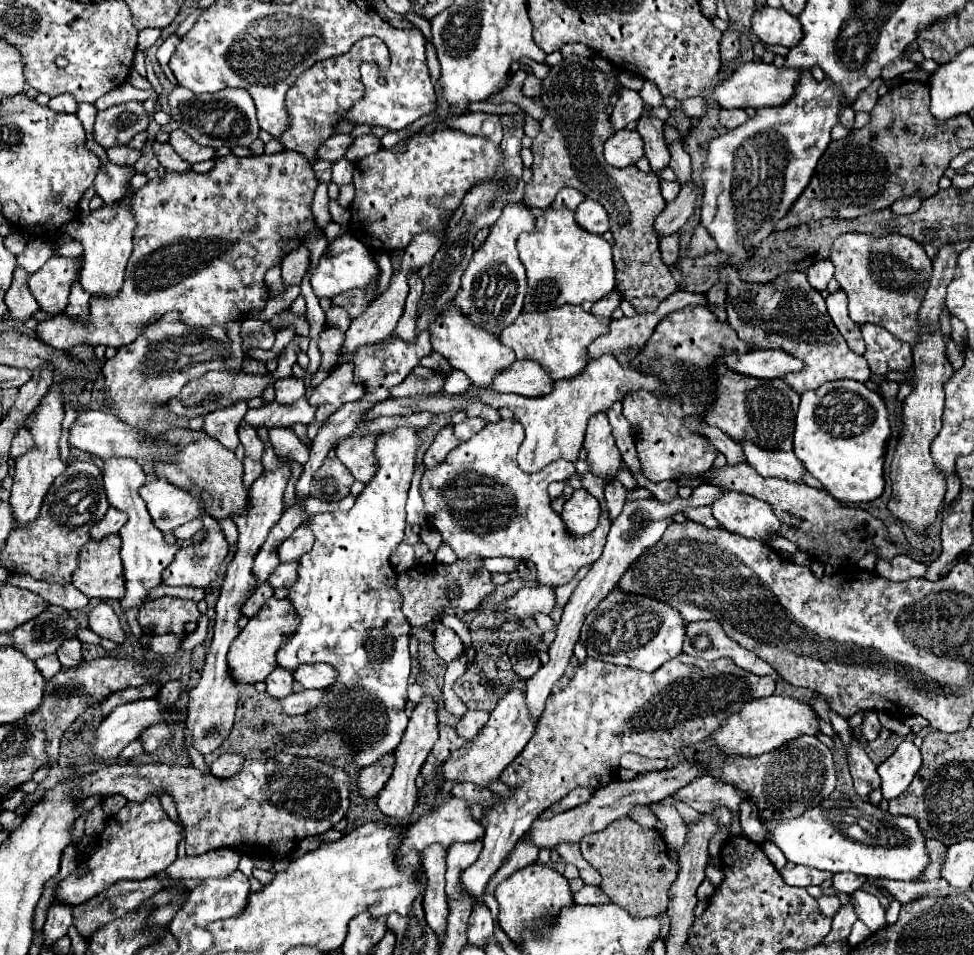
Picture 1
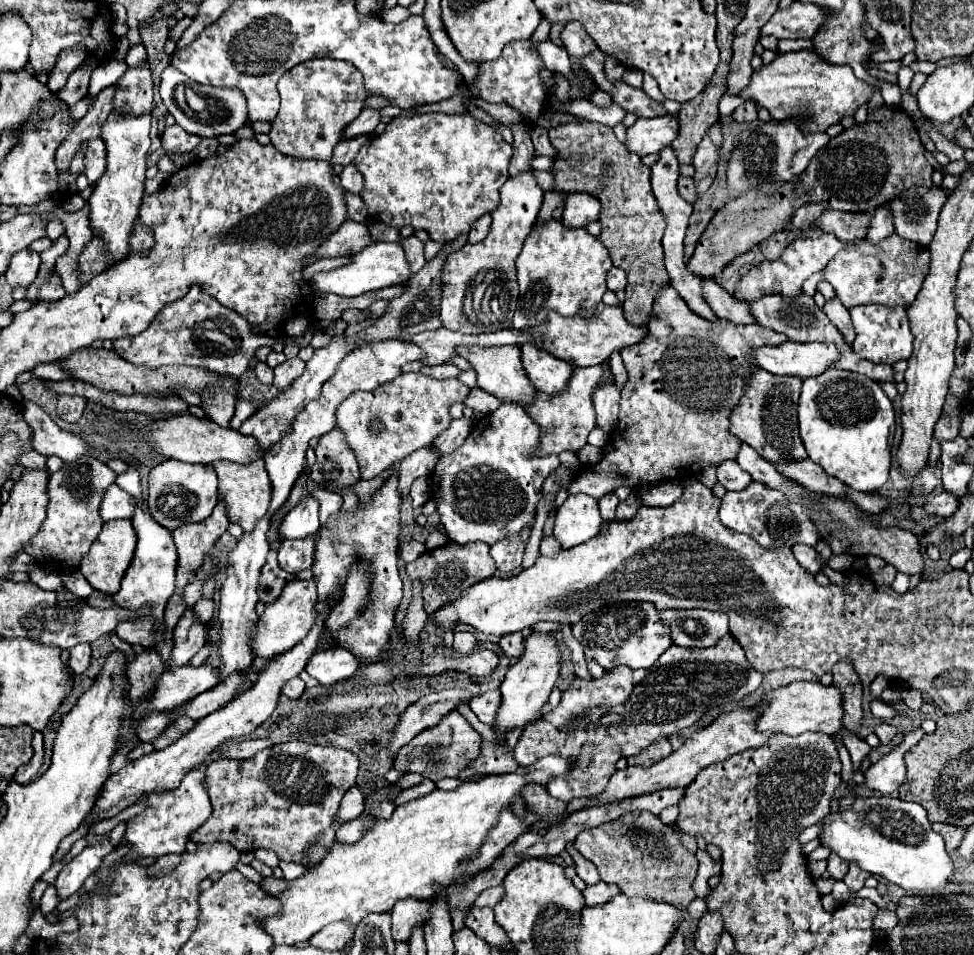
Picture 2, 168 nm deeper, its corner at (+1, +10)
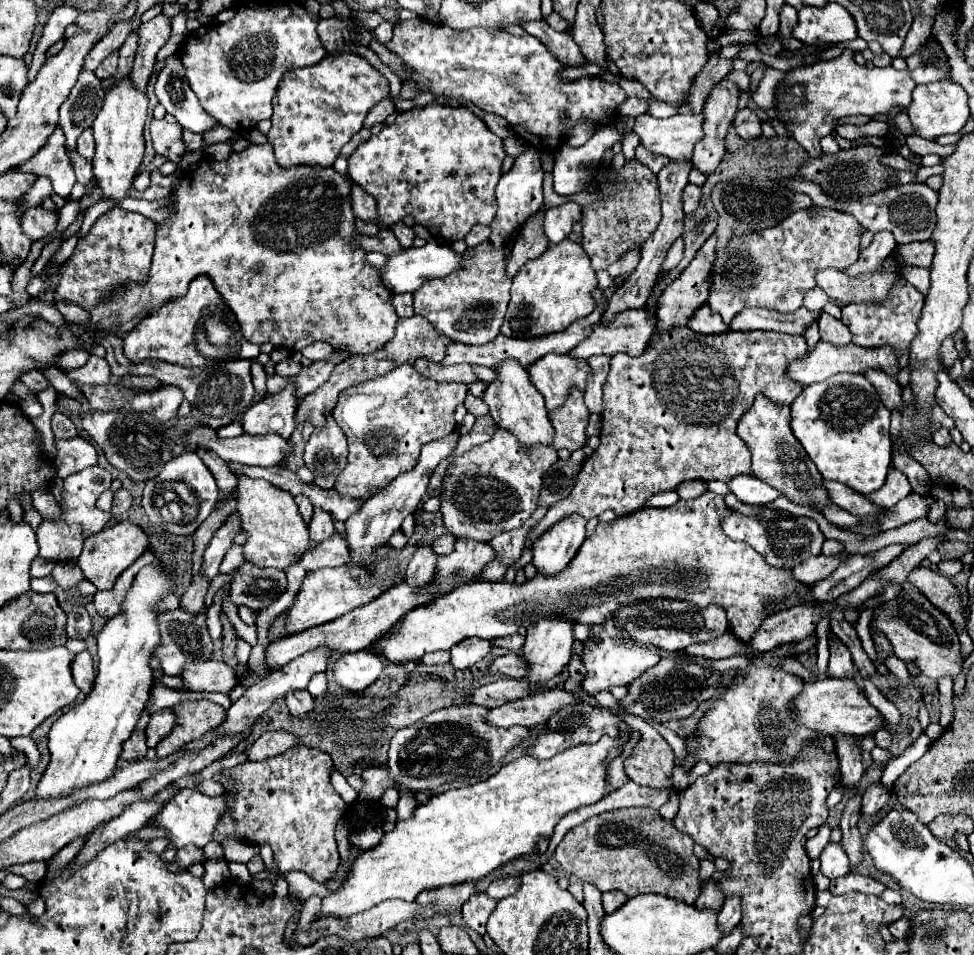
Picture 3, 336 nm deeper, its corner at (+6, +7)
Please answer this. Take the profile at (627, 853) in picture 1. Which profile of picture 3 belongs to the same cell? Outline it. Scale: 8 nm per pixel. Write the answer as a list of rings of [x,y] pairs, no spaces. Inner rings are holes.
[[[623,808],[623,810],[611,810],[603,812],[599,816],[593,816],[585,820],[583,824],[571,828],[561,844],[555,850],[557,862],[561,868],[573,876],[577,876],[583,882],[589,882],[597,886],[601,892],[609,890],[621,890],[629,898],[639,894],[663,894],[673,900],[681,900],[687,904],[693,904],[701,892],[699,882],[699,858],[693,854],[693,838],[679,832],[673,822],[663,820],[659,810],[653,808]]]

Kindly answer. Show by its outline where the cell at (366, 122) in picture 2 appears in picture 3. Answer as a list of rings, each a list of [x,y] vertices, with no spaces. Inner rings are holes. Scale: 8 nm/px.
[[[387,96],[385,100],[381,100],[371,112],[369,112],[369,116],[365,118],[365,126],[367,128],[371,128],[373,124],[377,124],[377,122],[383,122],[389,114],[393,114],[395,112],[395,104],[393,104],[393,98],[391,96]]]

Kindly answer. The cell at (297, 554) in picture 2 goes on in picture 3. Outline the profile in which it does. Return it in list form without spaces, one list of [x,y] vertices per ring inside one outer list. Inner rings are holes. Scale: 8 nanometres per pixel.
[[[315,508],[313,518],[309,522],[309,532],[311,532],[311,540],[317,544],[325,538],[331,538],[335,532],[333,530],[333,516],[321,508]]]

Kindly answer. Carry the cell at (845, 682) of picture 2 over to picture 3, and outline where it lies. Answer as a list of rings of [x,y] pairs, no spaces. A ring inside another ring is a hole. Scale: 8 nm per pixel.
[[[829,630],[829,676],[831,678],[853,678],[853,660],[849,648]]]

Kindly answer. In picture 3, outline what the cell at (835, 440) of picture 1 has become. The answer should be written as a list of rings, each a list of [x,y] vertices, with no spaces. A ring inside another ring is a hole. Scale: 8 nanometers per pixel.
[[[835,374],[821,384],[809,384],[791,404],[791,430],[825,480],[841,482],[861,494],[871,494],[885,484],[891,466],[891,412],[883,406],[873,384],[859,374]]]

